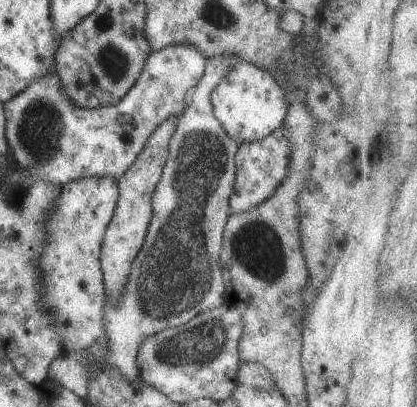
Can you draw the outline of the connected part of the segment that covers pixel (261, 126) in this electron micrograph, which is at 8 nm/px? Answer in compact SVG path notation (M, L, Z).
M236 61L230 71L218 81L210 93L212 113L237 144L253 142L266 137L281 125L288 105L282 87L266 70L257 68L247 61Z

